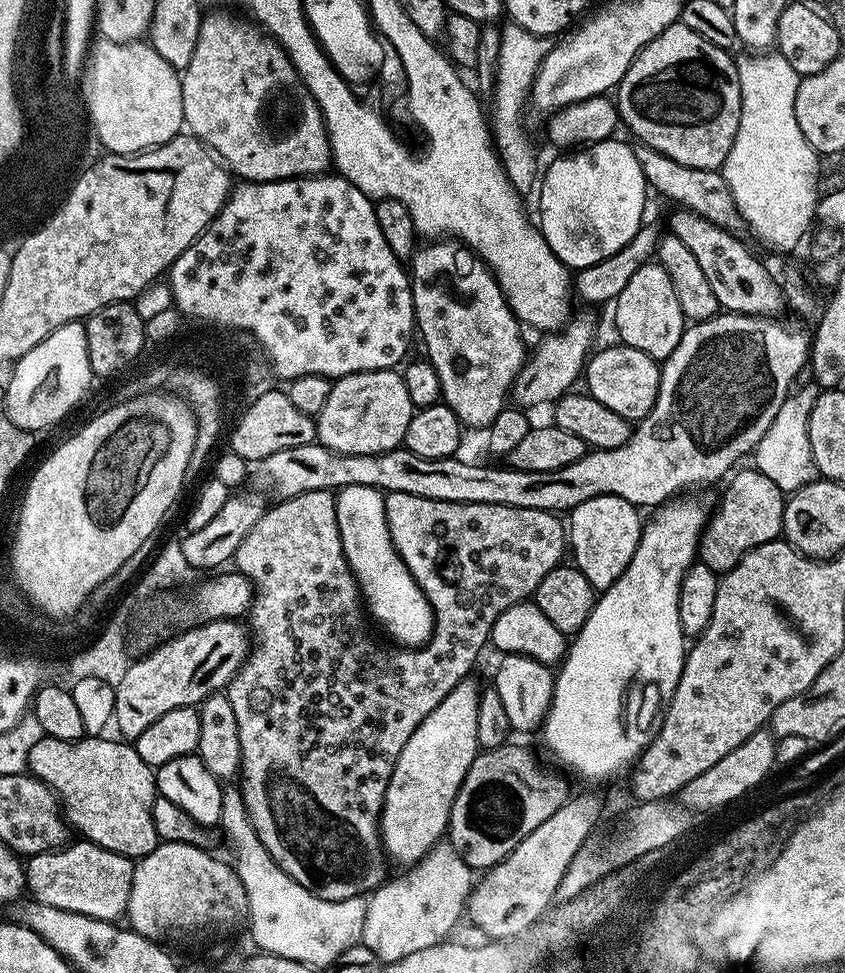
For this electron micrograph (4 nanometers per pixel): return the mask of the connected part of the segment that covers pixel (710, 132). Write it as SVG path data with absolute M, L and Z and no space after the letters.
M677 22L662 30L658 38L641 48L615 89L614 103L623 127L628 127L639 143L650 145L682 166L723 169L726 154L730 154L730 146L734 146L742 106L737 61L734 56L732 60L732 55L729 49L706 42L702 34L694 34L685 24Z

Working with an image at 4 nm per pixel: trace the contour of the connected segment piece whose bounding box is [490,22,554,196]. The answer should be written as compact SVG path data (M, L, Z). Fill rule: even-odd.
M507 23L503 27L502 48L499 50L499 66L496 68L496 82L493 85L492 112L490 108L490 131L497 156L507 174L508 181L517 193L527 196L535 191L540 165L536 162L534 146L529 134L522 127L522 110L529 101L533 80L541 68L541 62L552 48L553 39L526 31L517 24Z

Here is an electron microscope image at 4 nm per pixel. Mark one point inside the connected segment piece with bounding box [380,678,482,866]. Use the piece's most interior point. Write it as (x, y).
(414, 817)

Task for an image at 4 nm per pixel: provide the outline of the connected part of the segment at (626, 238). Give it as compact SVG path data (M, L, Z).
M620 138L557 156L548 169L543 169L538 184L538 227L557 258L569 270L579 270L618 254L628 245L642 227L644 195L649 195L650 189L644 182L642 166L638 166L635 147L623 144Z

